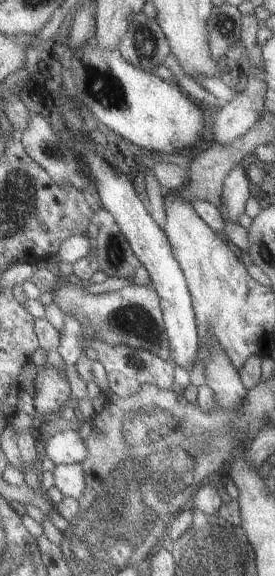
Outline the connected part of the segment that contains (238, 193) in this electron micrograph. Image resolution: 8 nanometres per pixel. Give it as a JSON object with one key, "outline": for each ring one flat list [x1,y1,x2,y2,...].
{"outline":[[239,164,226,177,222,191,222,207,227,219,239,224,240,217,246,212,251,197,250,177,245,164]]}

